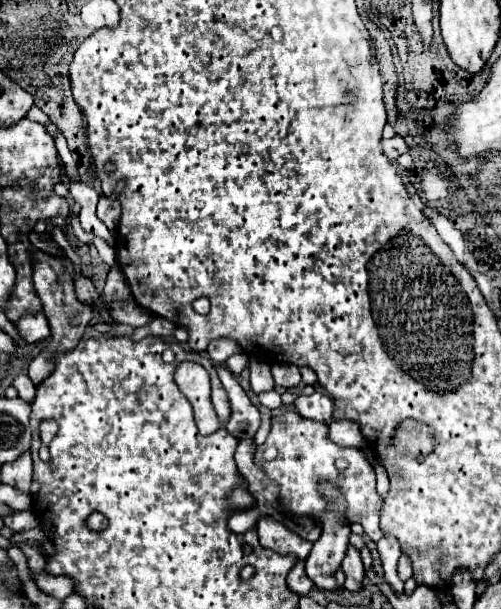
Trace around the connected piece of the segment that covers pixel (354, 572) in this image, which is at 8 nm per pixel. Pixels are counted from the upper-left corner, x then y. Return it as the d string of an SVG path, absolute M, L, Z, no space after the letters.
M349 545L347 547L347 555L343 559L343 565L341 569L345 571L345 577L347 577L347 589L363 589L363 577L365 577L365 569L363 569L363 563L361 563L361 555L359 551Z

